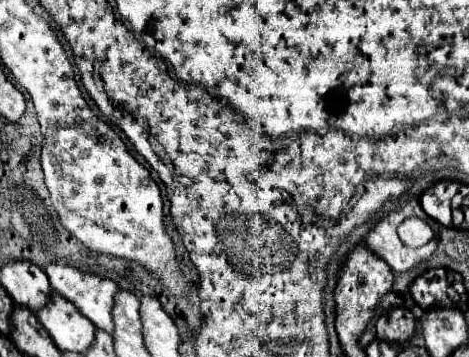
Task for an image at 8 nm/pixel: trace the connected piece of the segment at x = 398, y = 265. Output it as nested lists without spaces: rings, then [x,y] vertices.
[[[411,200],[411,202],[407,202],[403,208],[397,208],[395,212],[391,212],[389,216],[385,216],[385,218],[375,226],[375,230],[365,236],[367,248],[369,248],[377,258],[381,258],[383,262],[387,262],[393,272],[399,272],[399,274],[409,272],[411,268],[415,268],[415,266],[421,264],[421,262],[427,262],[429,256],[431,256],[431,254],[435,252],[435,248],[437,248],[437,238],[429,240],[429,242],[427,242],[425,246],[421,246],[421,248],[409,248],[409,246],[405,246],[405,244],[399,240],[399,236],[397,236],[397,226],[399,226],[405,218],[411,218],[411,216],[417,216],[417,218],[425,220],[425,222],[433,228],[435,236],[439,236],[441,224],[437,224],[433,218],[429,218],[429,216],[423,212],[423,208],[421,208],[421,204],[419,204],[417,200]]]

